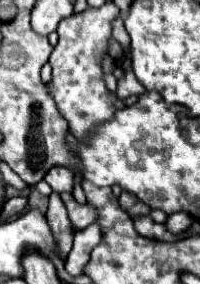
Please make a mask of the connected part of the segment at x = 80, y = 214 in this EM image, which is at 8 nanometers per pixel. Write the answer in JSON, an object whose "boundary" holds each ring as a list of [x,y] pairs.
{"boundary":[[[63,192],[61,198],[67,206],[67,212],[69,212],[69,218],[71,218],[71,224],[73,224],[75,230],[83,230],[83,228],[87,228],[89,224],[93,224],[97,220],[97,210],[89,202],[79,204],[73,198],[73,194],[69,194],[69,192]]]}

